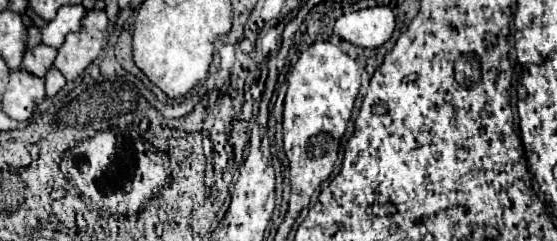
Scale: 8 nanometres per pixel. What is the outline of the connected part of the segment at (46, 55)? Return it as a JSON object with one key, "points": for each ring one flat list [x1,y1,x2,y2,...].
{"points":[[39,44,35,46,33,50,25,52,25,58,23,58,23,68,39,78,45,76,45,72,53,66,55,62,55,56,57,56,57,50,51,48,51,46,45,46,45,44]]}

